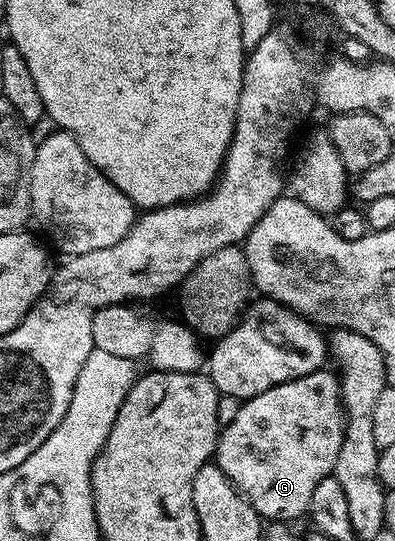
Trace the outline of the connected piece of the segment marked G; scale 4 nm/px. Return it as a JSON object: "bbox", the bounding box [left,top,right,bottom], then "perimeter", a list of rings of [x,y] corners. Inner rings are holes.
{"bbox":[215,369,345,521],"perimeter":[[[322,369],[244,400],[234,420],[220,428],[215,462],[262,520],[294,521],[308,512],[315,485],[332,476],[339,457],[339,445],[343,445],[345,440],[345,421],[340,378],[332,370]]]}

